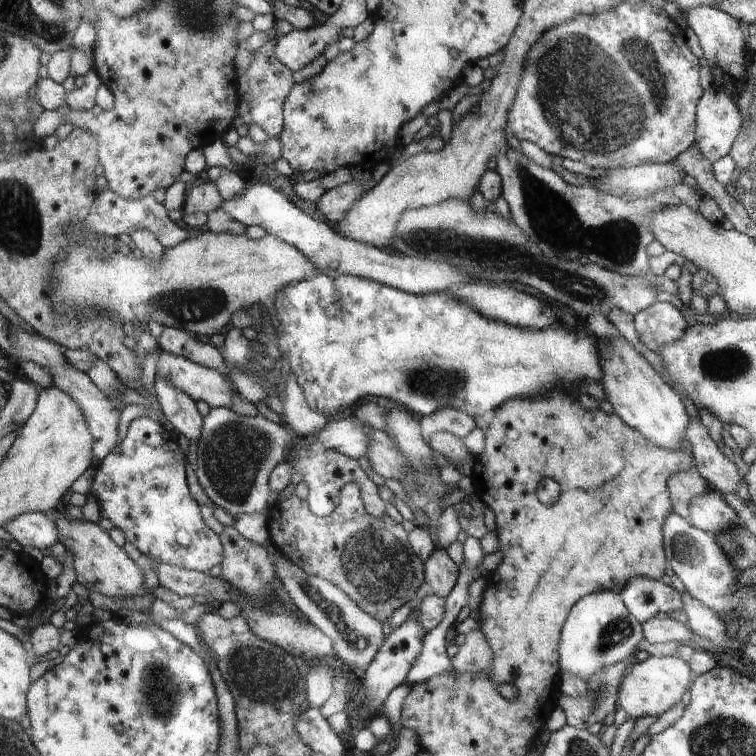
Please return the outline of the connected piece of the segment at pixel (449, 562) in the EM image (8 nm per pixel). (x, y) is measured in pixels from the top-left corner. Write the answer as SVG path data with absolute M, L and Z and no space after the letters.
M436 548L427 560L428 591L436 596L448 596L458 582L459 566L448 556L446 549Z

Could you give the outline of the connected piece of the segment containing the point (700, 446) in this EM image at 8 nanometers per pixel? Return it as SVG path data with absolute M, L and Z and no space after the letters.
M699 417L690 420L686 426L685 438L694 449L697 471L709 487L722 496L736 493L743 478L740 477L736 464L712 440L708 428L700 422Z

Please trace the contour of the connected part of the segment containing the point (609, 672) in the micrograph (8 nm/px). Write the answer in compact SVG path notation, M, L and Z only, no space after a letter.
M624 660L590 676L585 681L586 692L582 696L565 695L560 706L566 715L566 724L588 730L596 722L604 723L610 712L616 712L620 684L632 662Z

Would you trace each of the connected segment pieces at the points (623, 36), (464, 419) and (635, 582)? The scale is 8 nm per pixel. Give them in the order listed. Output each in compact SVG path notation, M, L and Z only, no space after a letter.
M623 2L619 7L608 8L607 11L586 16L574 16L566 24L552 28L538 44L534 44L528 52L528 58L524 62L524 82L521 83L519 98L511 108L509 113L509 126L511 126L514 136L518 140L530 140L538 144L542 150L560 158L570 158L578 160L591 168L602 168L610 170L617 168L628 168L643 164L670 163L679 154L688 150L694 144L694 112L696 112L696 102L702 96L702 88L698 84L698 58L686 46L684 32L662 12L662 7L640 8L638 2Z
M440 408L430 416L422 416L420 420L422 435L426 438L436 432L452 432L456 436L463 438L468 436L476 423L474 419L456 408Z
M650 578L632 579L620 592L620 596L636 620L642 624L658 614L683 610L684 606L682 594L674 587Z

